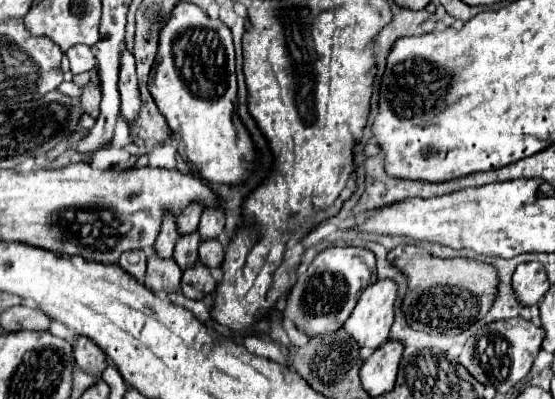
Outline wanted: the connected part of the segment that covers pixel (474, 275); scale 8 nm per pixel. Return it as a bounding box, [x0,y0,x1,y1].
[389,246,497,336]

